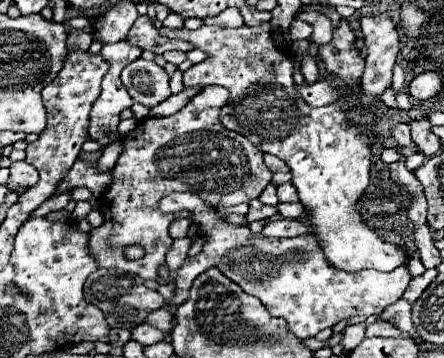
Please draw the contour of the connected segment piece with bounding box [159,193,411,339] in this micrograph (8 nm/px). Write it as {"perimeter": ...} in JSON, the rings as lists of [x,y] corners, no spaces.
{"perimeter":[[[171,193],[167,197],[161,199],[159,203],[161,211],[181,211],[187,209],[191,211],[191,221],[201,227],[205,243],[199,255],[185,259],[185,263],[181,265],[181,269],[177,271],[175,277],[175,295],[169,303],[169,311],[171,315],[177,313],[177,307],[183,305],[183,301],[187,301],[187,293],[195,281],[195,277],[199,277],[201,273],[205,273],[211,267],[219,267],[219,271],[229,277],[231,281],[235,281],[241,289],[245,289],[249,295],[257,297],[271,315],[275,317],[283,317],[289,323],[289,331],[299,337],[299,339],[307,339],[307,337],[315,337],[321,329],[325,327],[333,327],[335,323],[343,321],[343,319],[351,319],[351,323],[359,323],[365,321],[365,317],[369,315],[381,315],[385,307],[393,305],[397,299],[401,299],[403,291],[407,289],[411,277],[407,271],[407,265],[397,267],[395,271],[359,271],[359,273],[343,273],[335,267],[331,267],[325,257],[323,251],[319,247],[319,241],[307,233],[303,237],[295,237],[295,239],[263,239],[263,241],[249,241],[251,237],[255,237],[251,233],[249,227],[239,227],[239,225],[231,225],[225,221],[223,215],[219,215],[215,209],[207,209],[207,205],[203,205],[203,201],[199,201],[199,197],[195,197],[195,193]]]}

